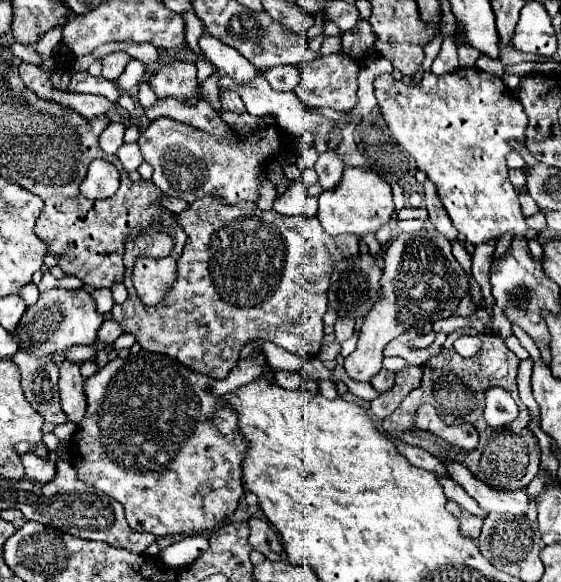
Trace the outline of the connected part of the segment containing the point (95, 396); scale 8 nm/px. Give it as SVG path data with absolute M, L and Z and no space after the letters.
M139 351L129 353L127 357L115 357L95 375L85 379L87 411L69 439L69 461L77 469L81 481L123 505L131 529L157 537L177 533L199 535L231 515L245 493L241 483L241 461L249 443L239 433L239 415L221 399L221 395L233 393L261 377L265 367L267 361L263 355L251 355L239 359L233 371L223 381L217 381L193 373L179 361L159 353Z

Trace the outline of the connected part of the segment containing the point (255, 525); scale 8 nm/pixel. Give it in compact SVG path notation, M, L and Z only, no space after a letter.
M249 517L247 519L247 525L249 525L249 543L255 551L263 553L267 559L271 561L279 561L279 559L285 559L285 553L283 549L279 549L277 545L277 533L273 527L269 527L267 521L261 521L261 519L255 519L255 517Z

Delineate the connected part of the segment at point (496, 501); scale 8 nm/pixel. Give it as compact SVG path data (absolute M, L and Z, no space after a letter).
M451 459L443 461L443 467L447 467L447 473L455 483L459 483L485 511L497 511L497 513L511 513L515 517L525 513L527 507L527 493L525 491L499 491L471 475L467 467L461 463L455 463Z

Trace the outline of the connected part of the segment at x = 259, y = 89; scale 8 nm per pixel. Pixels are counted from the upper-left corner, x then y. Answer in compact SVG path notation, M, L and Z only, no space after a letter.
M221 75L219 81L217 81L217 85L219 85L221 91L225 91L225 89L235 91L243 99L243 103L247 107L247 113L251 113L251 115L257 115L257 117L273 115L277 119L277 125L281 129L293 133L293 135L303 135L305 131L311 131L311 133L321 135L323 139L329 139L329 133L331 133L331 127L333 127L333 121L331 119L325 119L325 117L319 117L319 115L311 113L305 105L301 105L301 101L297 99L295 93L279 93L279 91L273 91L263 77L251 79L251 83L247 83L247 85L245 83L243 85L237 85L229 75Z

